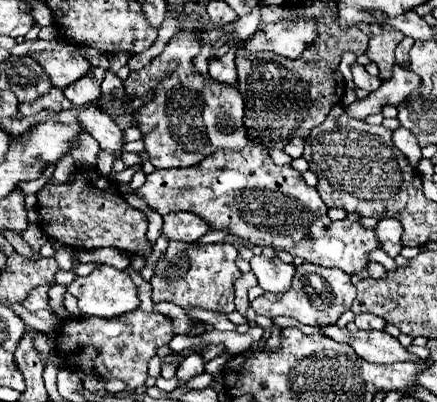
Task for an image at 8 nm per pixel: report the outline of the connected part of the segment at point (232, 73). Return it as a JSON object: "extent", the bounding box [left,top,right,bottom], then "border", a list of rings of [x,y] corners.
{"extent":[208,52,236,84],"border":[[[234,52],[222,56],[222,60],[208,60],[208,74],[224,84],[236,82],[236,66],[234,66]]]}

